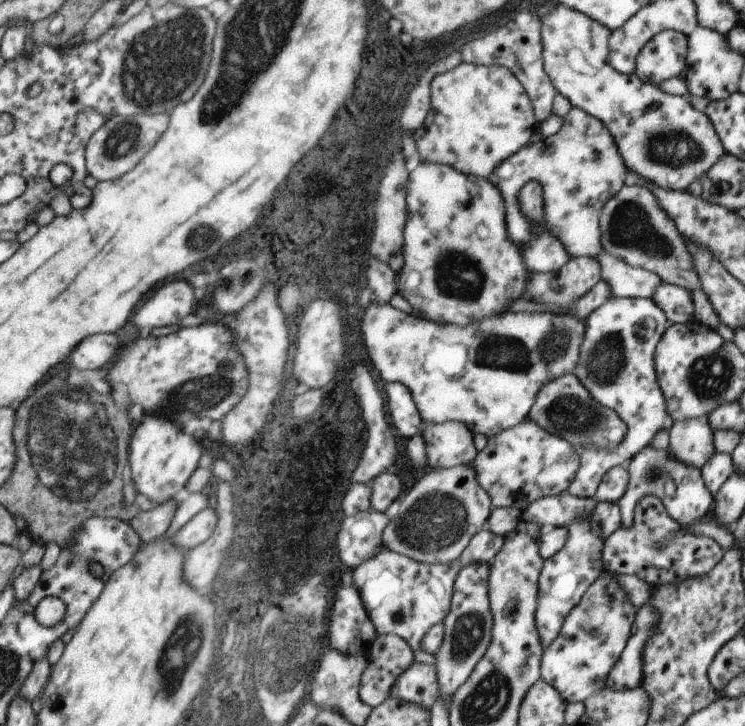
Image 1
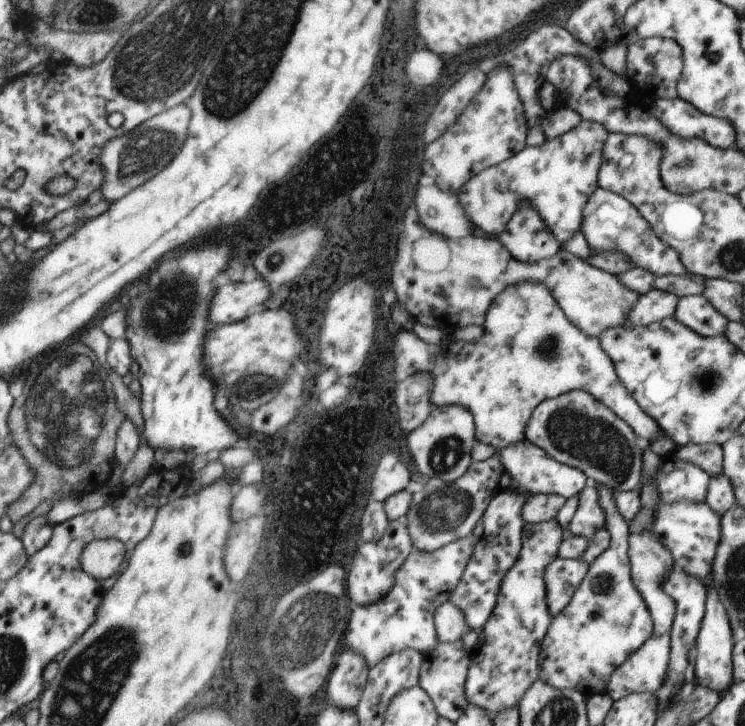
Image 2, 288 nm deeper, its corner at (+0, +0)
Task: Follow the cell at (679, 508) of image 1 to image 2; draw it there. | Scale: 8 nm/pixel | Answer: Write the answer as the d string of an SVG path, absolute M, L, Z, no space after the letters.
M677 500L673 504L661 502L653 510L653 524L649 534L669 550L677 568L685 570L687 576L707 584L711 576L715 550L719 544L721 534L719 524L721 524L719 514L715 514L715 510L711 510L711 506L707 506L705 502L691 502L691 500Z

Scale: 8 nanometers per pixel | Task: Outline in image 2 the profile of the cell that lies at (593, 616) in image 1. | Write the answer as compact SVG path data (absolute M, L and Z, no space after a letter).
M591 484L599 492L599 506L607 516L605 530L609 532L609 546L601 552L585 572L569 604L553 618L547 638L541 646L539 680L557 690L575 690L583 698L605 694L609 676L623 664L653 632L653 618L647 612L641 596L631 582L629 558L629 524L617 512L613 490L603 484Z

